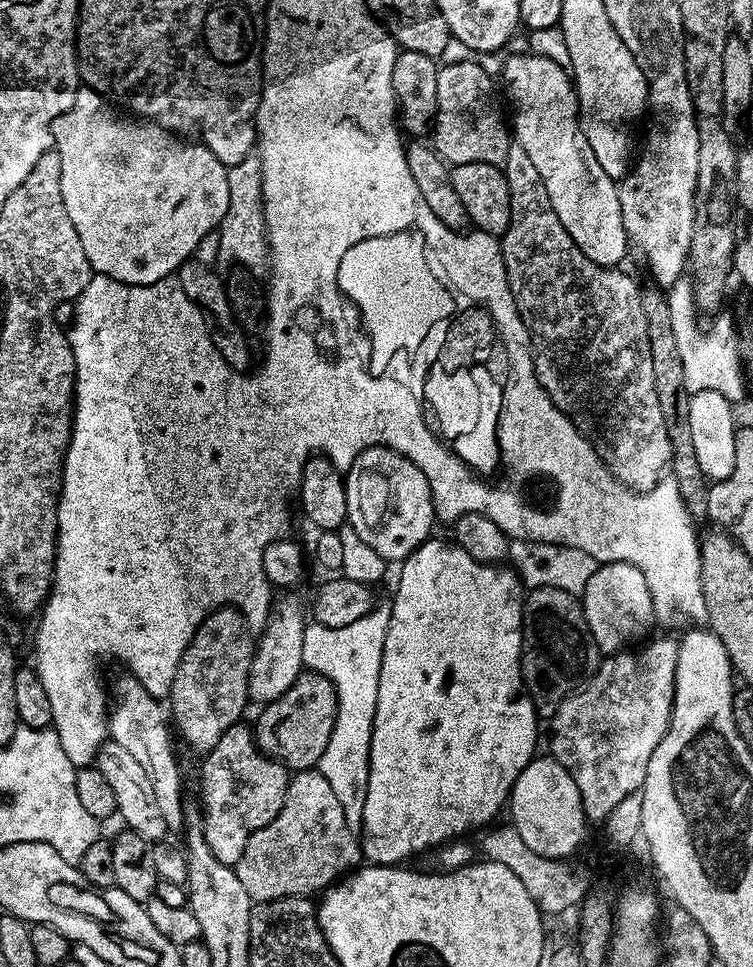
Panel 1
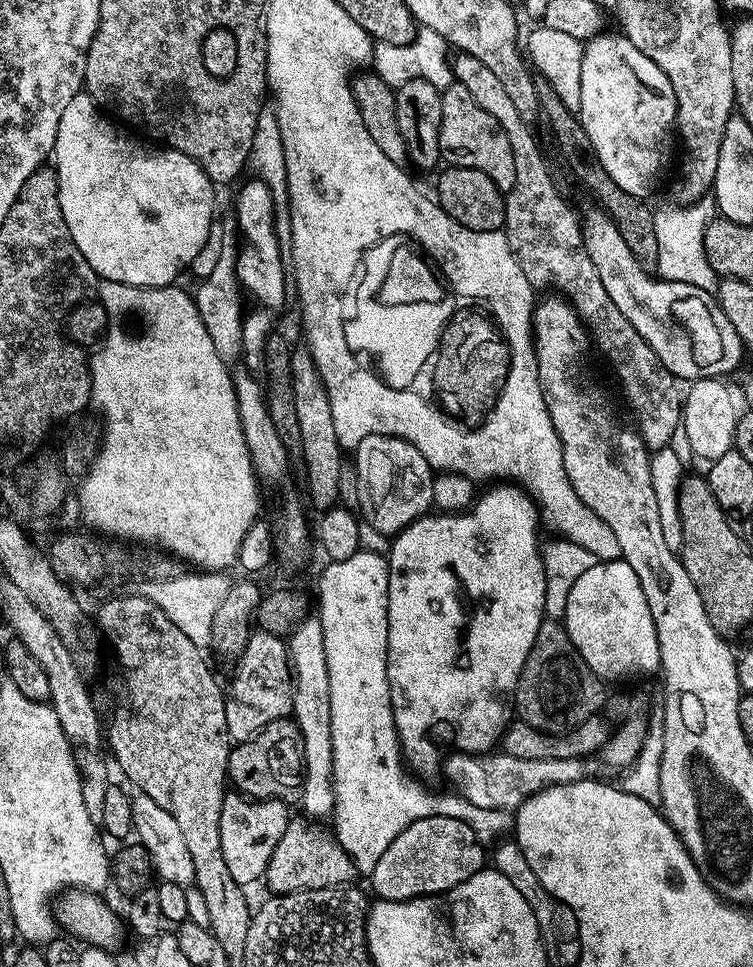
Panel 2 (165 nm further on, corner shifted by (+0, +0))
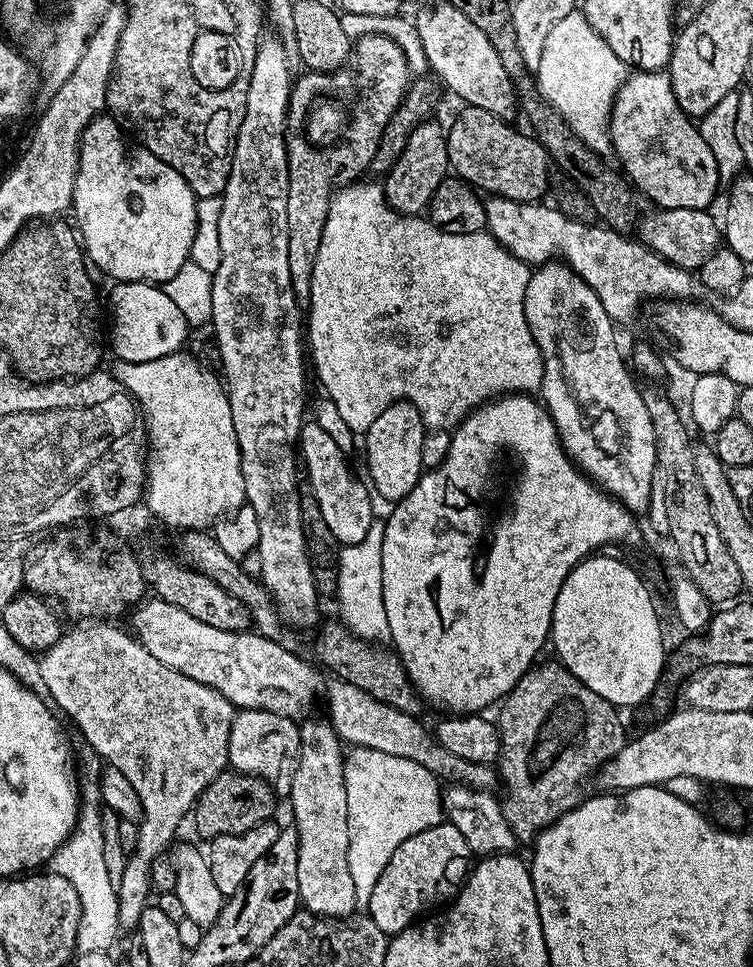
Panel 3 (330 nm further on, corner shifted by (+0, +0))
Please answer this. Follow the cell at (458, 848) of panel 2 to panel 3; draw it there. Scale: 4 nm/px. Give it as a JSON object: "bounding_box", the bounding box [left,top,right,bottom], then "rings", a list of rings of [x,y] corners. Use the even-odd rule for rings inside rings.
{"bounding_box":[367,822,474,938],"rings":[[[441,822],[430,826],[406,838],[406,842],[390,854],[390,862],[386,862],[382,878],[374,882],[374,894],[370,894],[367,915],[371,916],[378,930],[391,938],[403,928],[411,928],[429,910],[451,901],[464,887],[473,864],[474,857],[470,846],[466,846],[466,838],[462,838],[462,833],[453,824]]]}

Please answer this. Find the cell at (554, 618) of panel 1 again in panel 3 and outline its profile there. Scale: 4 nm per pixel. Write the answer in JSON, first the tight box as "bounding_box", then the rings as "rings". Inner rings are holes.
{"bounding_box":[498,662,626,841],"rings":[[[537,662],[504,697],[500,708],[500,759],[498,780],[504,783],[502,807],[506,822],[514,830],[517,841],[535,841],[541,830],[548,828],[562,814],[574,810],[585,799],[584,783],[599,773],[607,760],[613,760],[626,743],[624,724],[620,721],[617,705],[606,702],[590,686],[586,686],[569,668],[559,662]]]}

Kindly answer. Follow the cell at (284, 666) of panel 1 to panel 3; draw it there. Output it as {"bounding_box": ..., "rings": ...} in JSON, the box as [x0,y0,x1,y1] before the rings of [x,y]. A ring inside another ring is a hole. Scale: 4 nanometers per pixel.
{"bounding_box":[228,708,300,797],"rings":[[[242,708],[232,717],[228,763],[231,771],[256,776],[272,785],[277,797],[291,793],[292,779],[300,761],[300,724],[261,708]]]}

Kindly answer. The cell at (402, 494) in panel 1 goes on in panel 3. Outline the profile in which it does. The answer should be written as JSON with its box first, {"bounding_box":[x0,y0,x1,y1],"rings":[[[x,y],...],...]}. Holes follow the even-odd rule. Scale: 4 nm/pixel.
{"bounding_box":[363,400,425,502],"rings":[[[399,400],[389,408],[382,408],[378,418],[367,425],[363,433],[364,460],[368,463],[370,488],[377,497],[398,502],[414,490],[425,471],[422,466],[422,442],[425,434],[424,420],[420,411],[408,400]]]}

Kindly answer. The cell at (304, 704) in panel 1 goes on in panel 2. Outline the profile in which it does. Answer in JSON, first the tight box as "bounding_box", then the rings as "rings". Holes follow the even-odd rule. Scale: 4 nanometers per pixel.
{"bounding_box":[227,718,304,801],"rings":[[[291,718],[275,720],[256,736],[237,743],[228,754],[227,779],[235,791],[254,800],[299,801],[300,789],[304,787],[304,746],[302,744],[302,730],[298,730],[296,721]]]}

